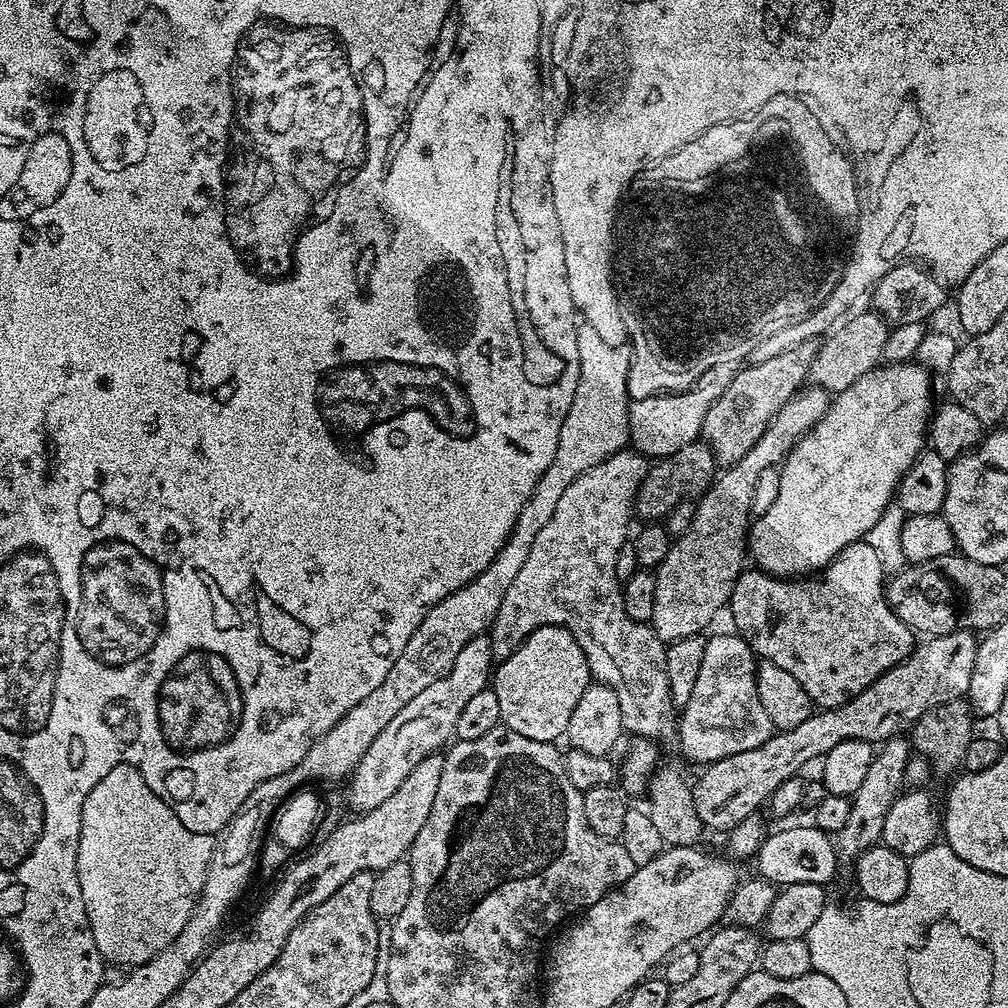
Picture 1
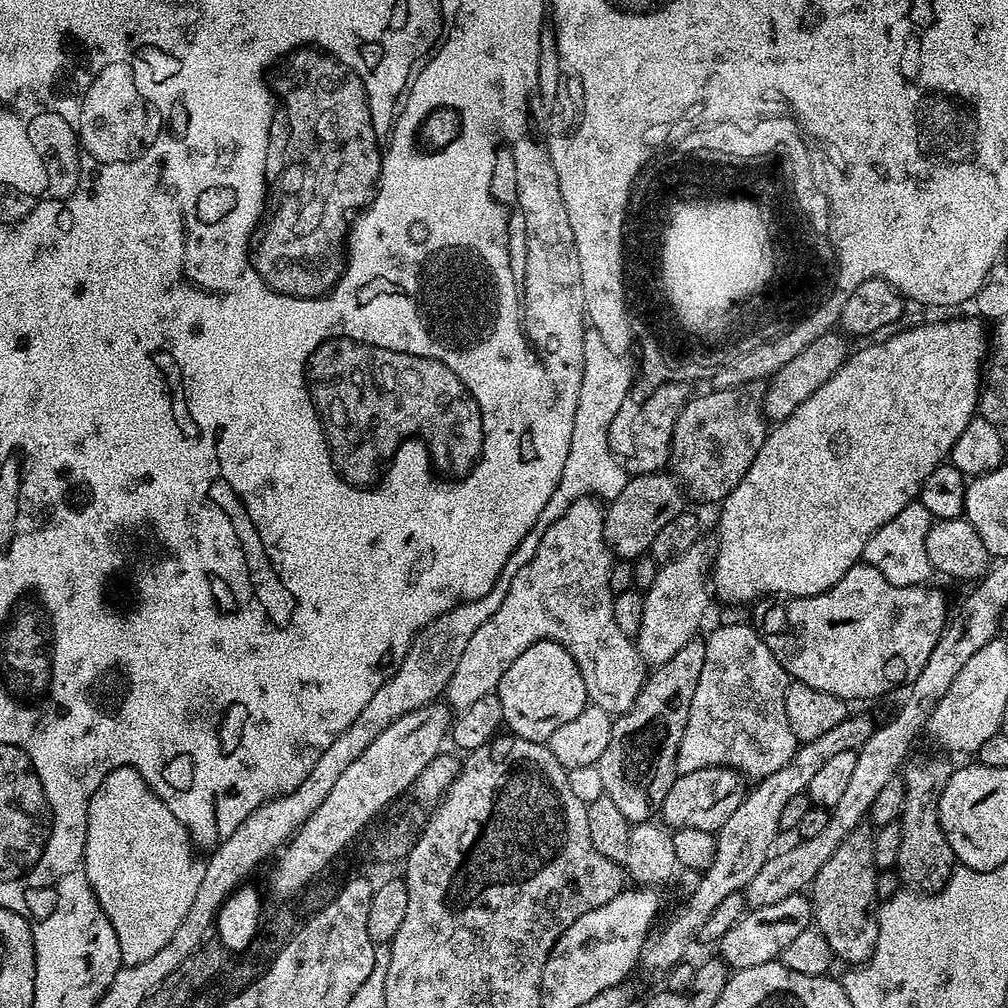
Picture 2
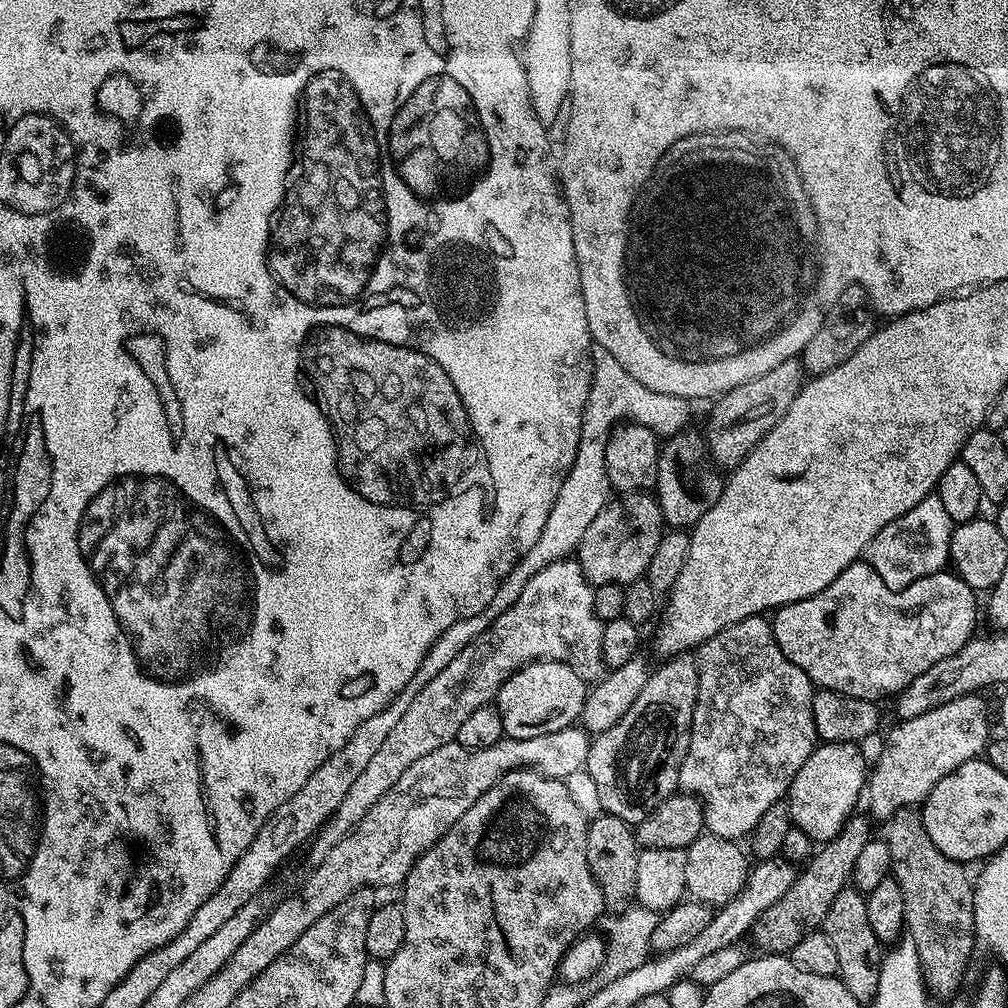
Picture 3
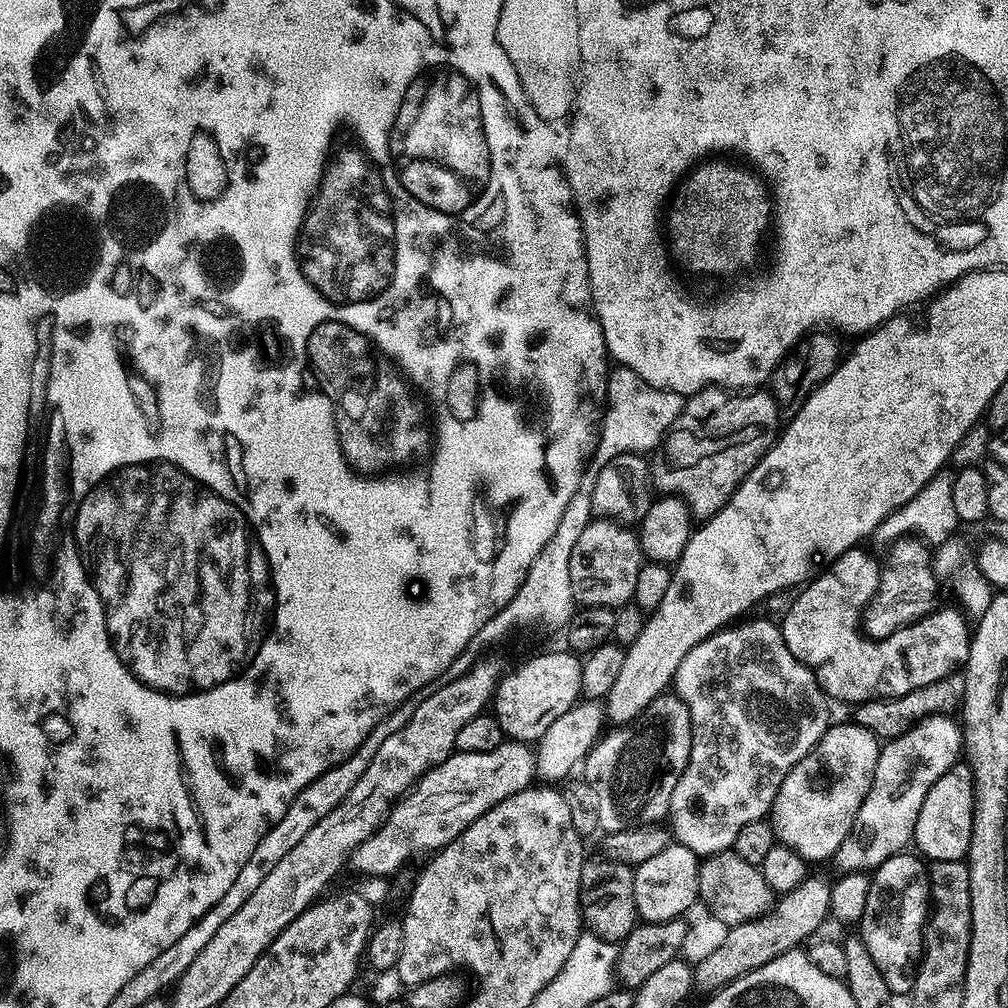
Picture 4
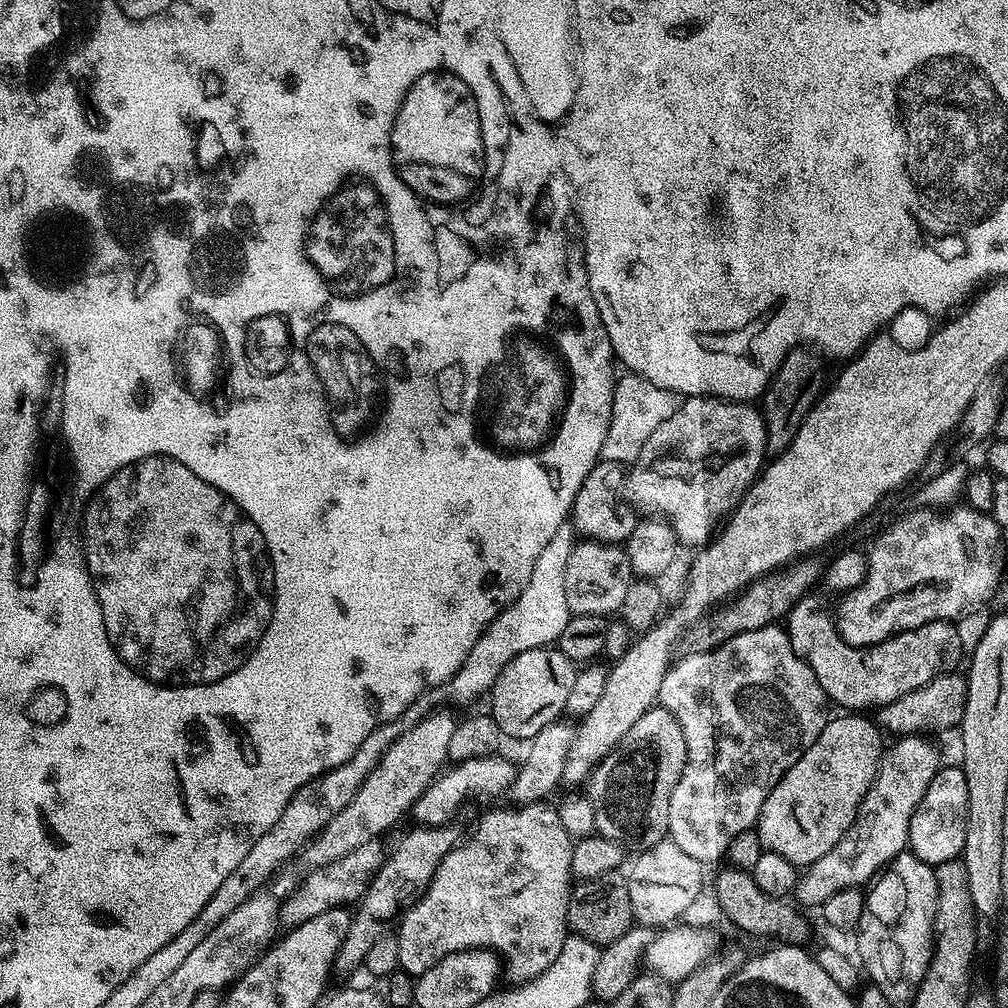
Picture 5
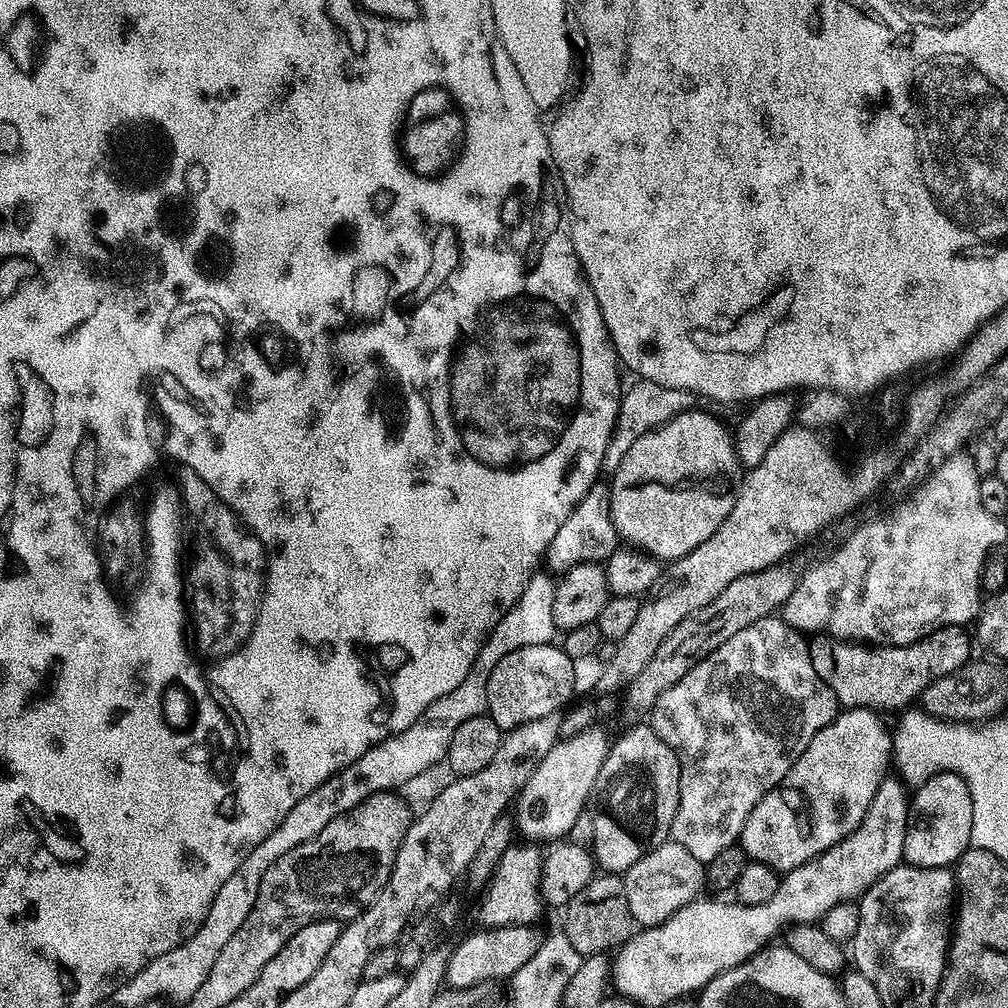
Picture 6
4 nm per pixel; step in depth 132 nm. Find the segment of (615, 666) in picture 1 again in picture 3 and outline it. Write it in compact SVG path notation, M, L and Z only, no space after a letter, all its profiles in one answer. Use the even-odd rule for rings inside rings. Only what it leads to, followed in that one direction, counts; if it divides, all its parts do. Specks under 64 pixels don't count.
M569 558L550 562L526 586L522 594L518 594L518 602L510 606L474 642L470 642L447 664L442 674L430 678L422 690L418 690L418 698L410 702L406 714L394 725L394 730L382 746L370 758L366 770L354 786L342 798L342 806L338 806L330 819L324 821L323 828L311 841L313 861L319 862L342 842L347 832L352 831L358 822L430 750L438 750L438 746L446 746L455 741L458 729L478 706L486 706L495 701L500 688L519 668L525 668L535 660L562 660L581 676L585 682L596 682L605 675L604 655L602 654L602 634L604 621L596 613L594 602L594 585L584 576L579 560Z

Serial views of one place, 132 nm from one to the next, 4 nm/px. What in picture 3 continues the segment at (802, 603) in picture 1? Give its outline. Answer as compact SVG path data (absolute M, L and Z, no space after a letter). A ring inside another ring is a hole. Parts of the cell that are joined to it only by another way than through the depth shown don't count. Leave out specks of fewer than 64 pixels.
M867 562L846 566L826 590L818 590L810 598L775 609L771 617L772 633L776 645L812 679L817 689L841 692L854 698L873 702L879 696L895 697L918 674L926 674L934 662L950 658L973 639L976 628L977 589L971 588L955 571L943 570L918 578L905 589L892 590Z

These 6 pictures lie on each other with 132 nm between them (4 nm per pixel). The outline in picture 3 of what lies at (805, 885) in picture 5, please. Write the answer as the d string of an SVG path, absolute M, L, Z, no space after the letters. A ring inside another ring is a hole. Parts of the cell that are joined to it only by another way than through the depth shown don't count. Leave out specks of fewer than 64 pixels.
M973 694L954 698L946 706L938 706L918 718L901 720L888 736L888 745L880 752L876 764L871 765L866 785L866 804L872 807L871 815L881 822L887 822L898 810L916 808L928 799L930 790L946 778L962 762L977 759L987 749L988 704L983 695Z

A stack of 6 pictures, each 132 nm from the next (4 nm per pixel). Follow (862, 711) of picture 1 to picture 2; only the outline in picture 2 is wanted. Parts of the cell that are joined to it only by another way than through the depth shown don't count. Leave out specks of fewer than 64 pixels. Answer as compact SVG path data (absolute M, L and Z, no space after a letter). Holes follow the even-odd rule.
M710 766L702 770L694 770L690 774L679 774L670 786L670 794L662 802L659 815L669 829L689 828L690 830L706 830L713 834L742 806L746 795L745 777L732 768Z

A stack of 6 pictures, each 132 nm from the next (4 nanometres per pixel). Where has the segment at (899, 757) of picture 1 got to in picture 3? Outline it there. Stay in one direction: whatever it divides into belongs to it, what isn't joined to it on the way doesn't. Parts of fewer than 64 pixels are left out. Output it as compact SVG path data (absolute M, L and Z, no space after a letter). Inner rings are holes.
M852 886L843 888L838 898L834 898L834 906L830 906L822 925L822 930L826 938L830 938L834 946L834 954L838 958L838 978L862 1006L871 1005L878 994L882 959L882 941L874 934L874 926L870 924L867 906L865 893Z

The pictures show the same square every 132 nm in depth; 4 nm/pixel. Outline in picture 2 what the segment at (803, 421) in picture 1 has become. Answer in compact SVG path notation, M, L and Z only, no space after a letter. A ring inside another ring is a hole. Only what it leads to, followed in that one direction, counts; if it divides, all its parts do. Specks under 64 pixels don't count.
M701 542L690 546L686 554L674 558L668 564L659 565L654 584L644 592L642 630L638 630L634 643L640 651L640 659L653 669L662 667L686 642L697 639L700 623L708 612L710 573L713 549Z

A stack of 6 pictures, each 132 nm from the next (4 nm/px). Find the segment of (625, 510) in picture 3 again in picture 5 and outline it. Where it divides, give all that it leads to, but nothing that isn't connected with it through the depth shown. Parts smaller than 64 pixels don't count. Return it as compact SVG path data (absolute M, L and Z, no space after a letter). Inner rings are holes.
M580 542L566 561L566 606L573 616L594 614L605 618L619 613L622 598L632 585L634 575L623 547L599 542Z

